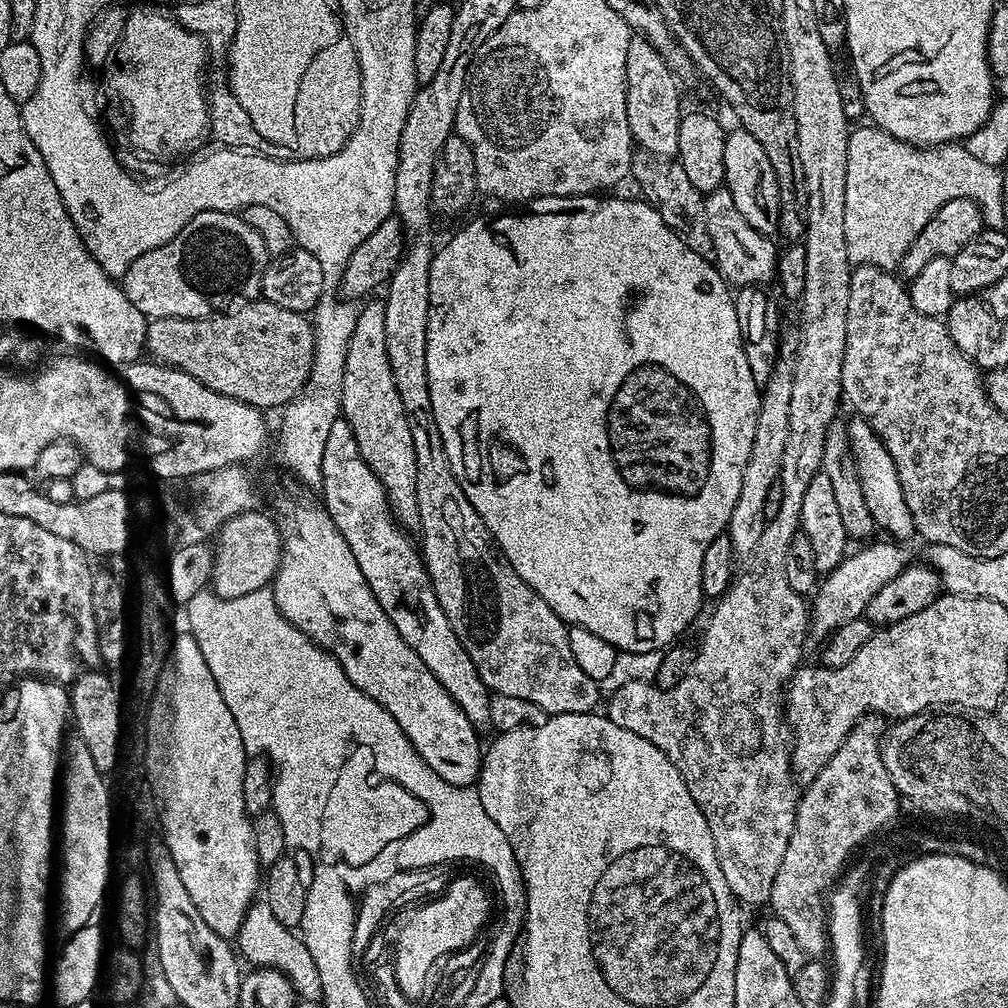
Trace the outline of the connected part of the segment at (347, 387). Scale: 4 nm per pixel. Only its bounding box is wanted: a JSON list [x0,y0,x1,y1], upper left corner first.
[342,303,420,530]

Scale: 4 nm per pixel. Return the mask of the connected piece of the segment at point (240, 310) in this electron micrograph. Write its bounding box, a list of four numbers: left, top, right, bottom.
[146,298,316,410]

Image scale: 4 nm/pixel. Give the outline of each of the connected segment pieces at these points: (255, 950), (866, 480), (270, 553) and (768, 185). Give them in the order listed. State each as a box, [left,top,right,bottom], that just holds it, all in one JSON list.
[[238,899,323,1005],[847,418,916,542],[210,511,284,598],[724,126,780,237]]

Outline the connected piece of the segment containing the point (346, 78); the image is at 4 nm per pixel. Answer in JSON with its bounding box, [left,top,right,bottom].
[294,36,362,160]

